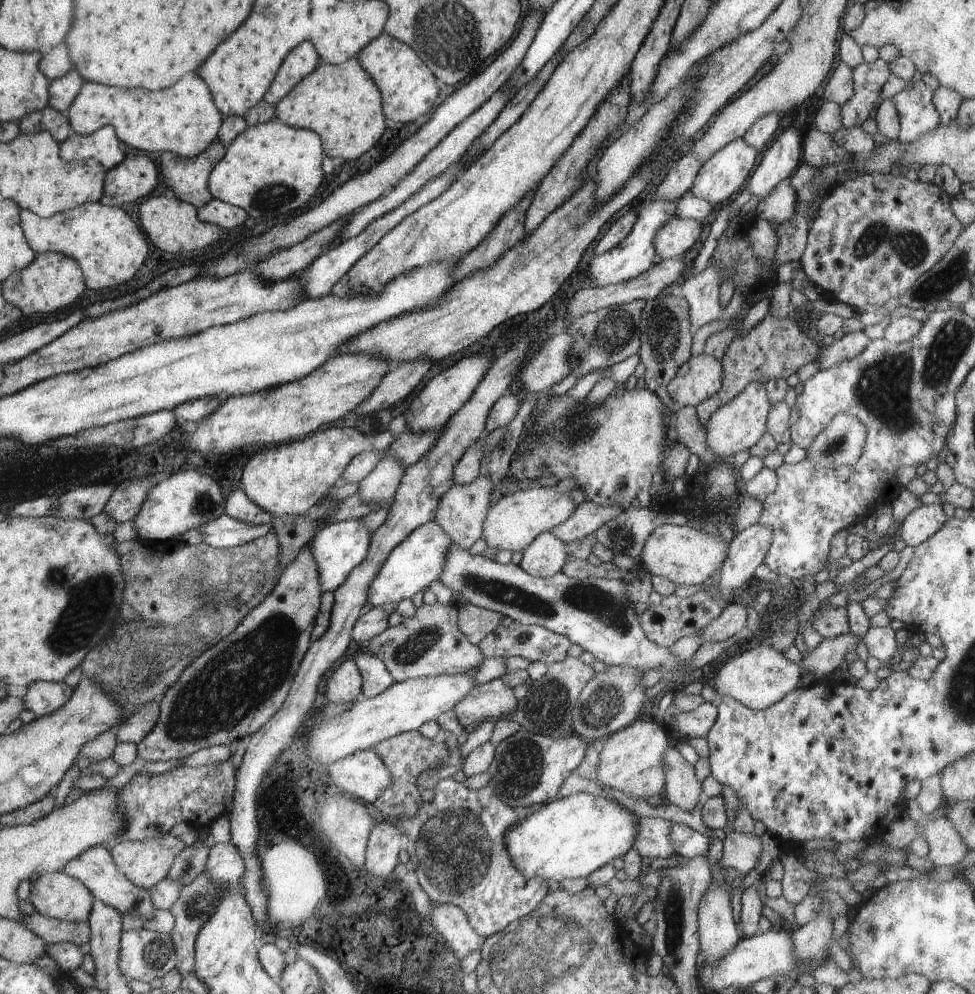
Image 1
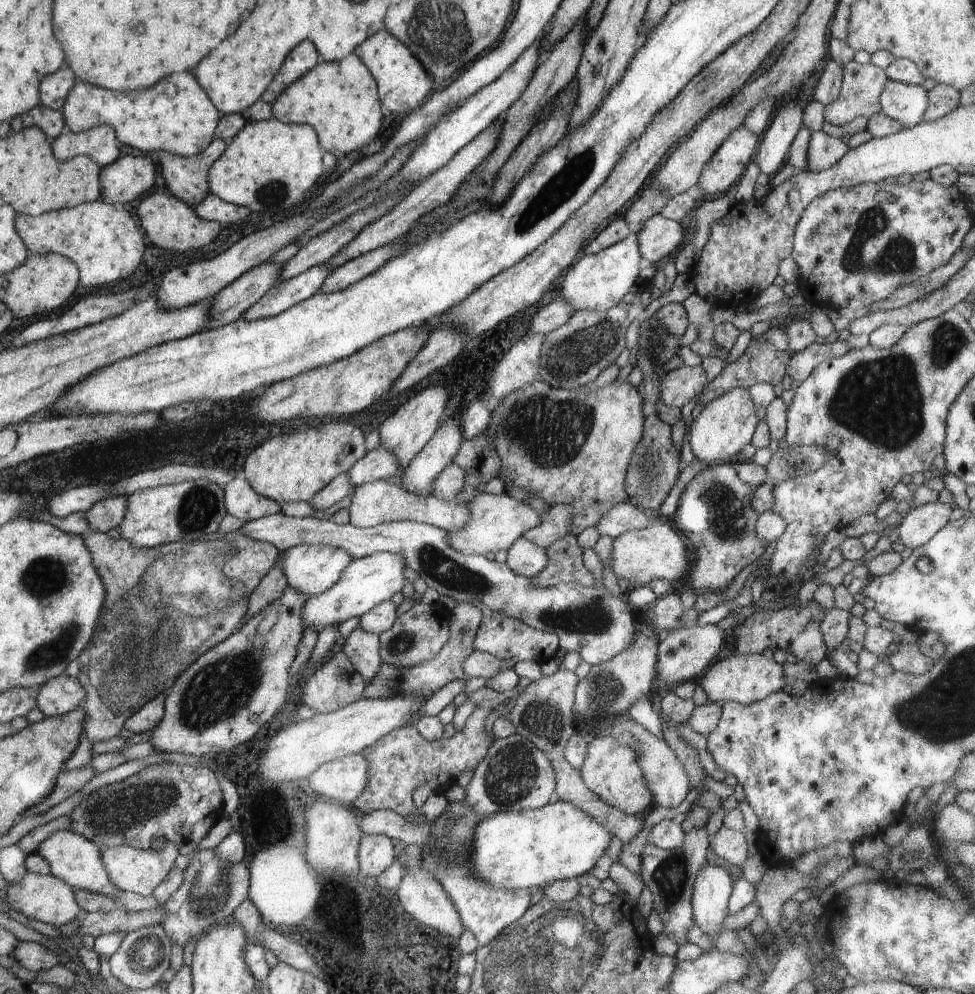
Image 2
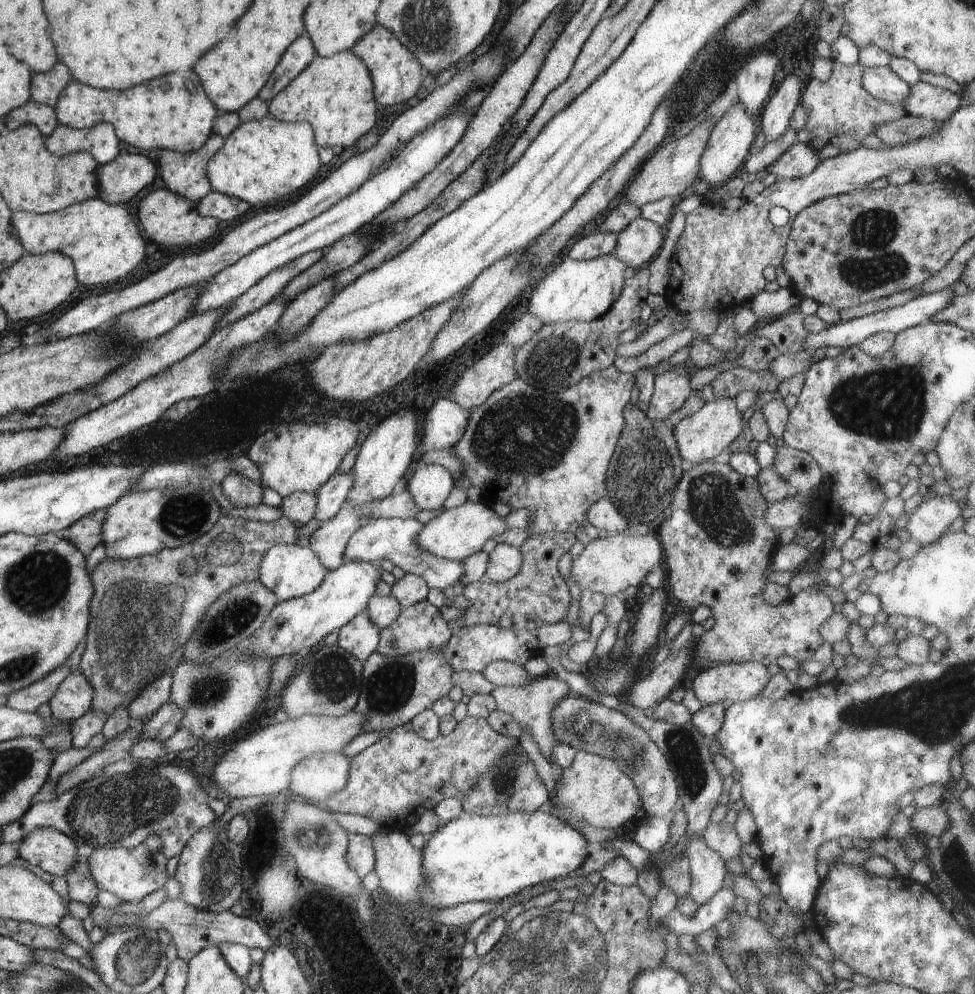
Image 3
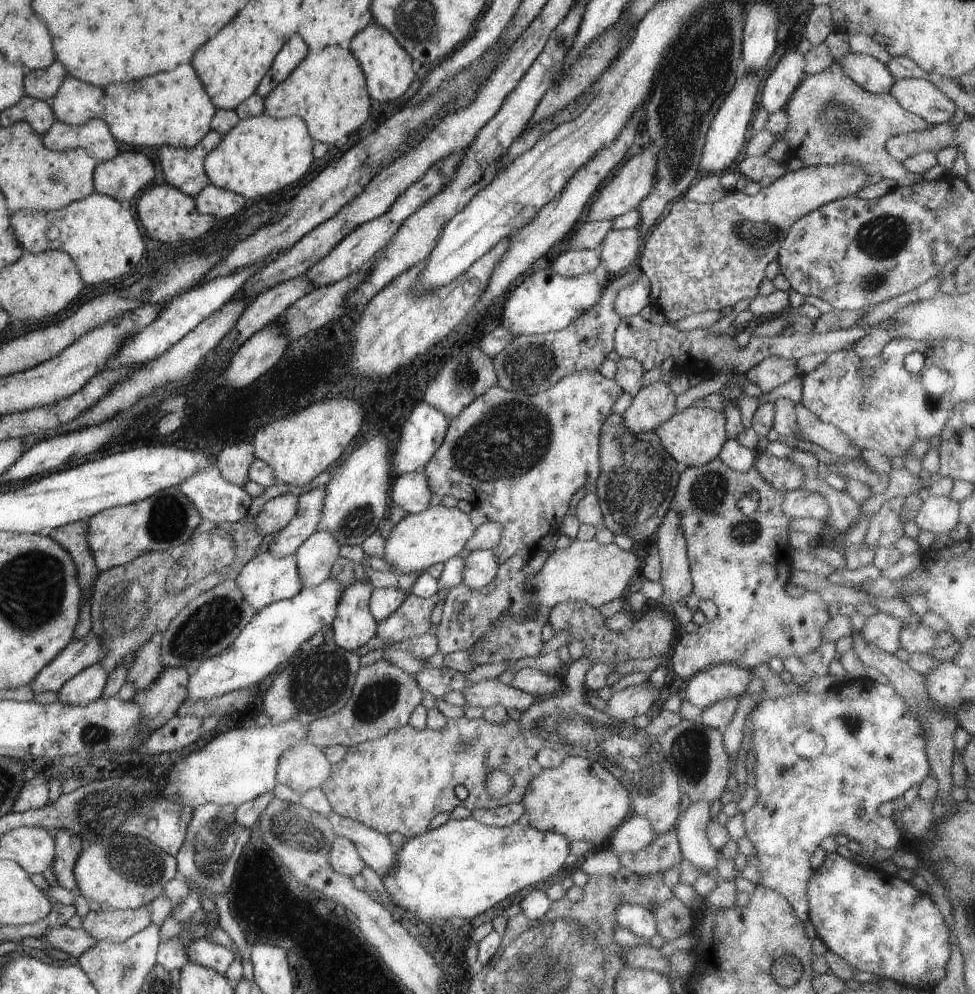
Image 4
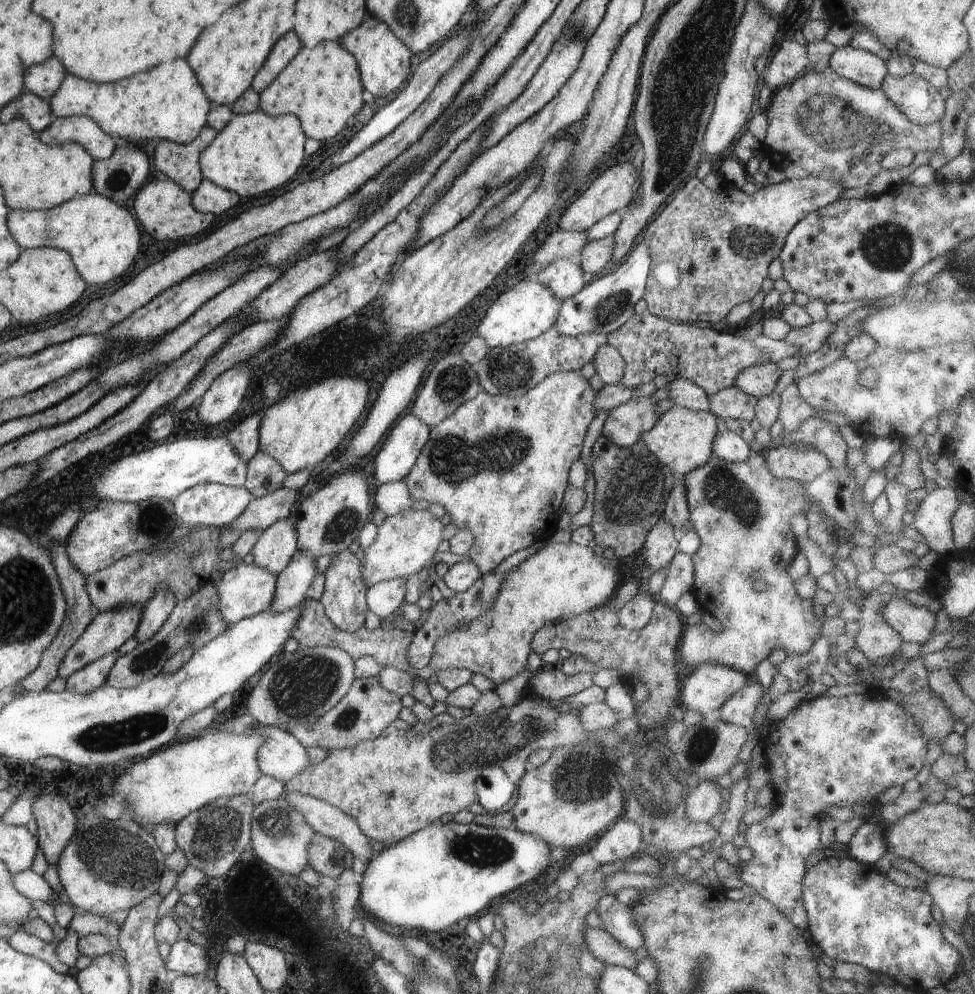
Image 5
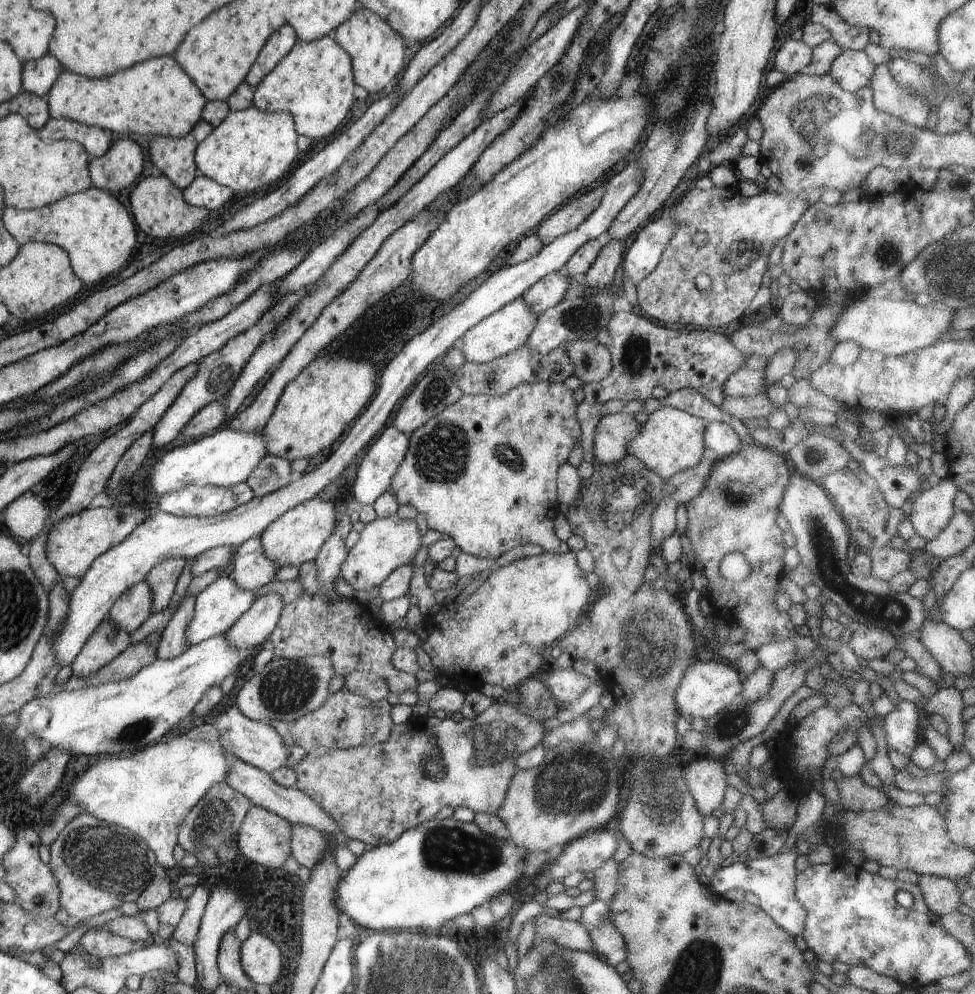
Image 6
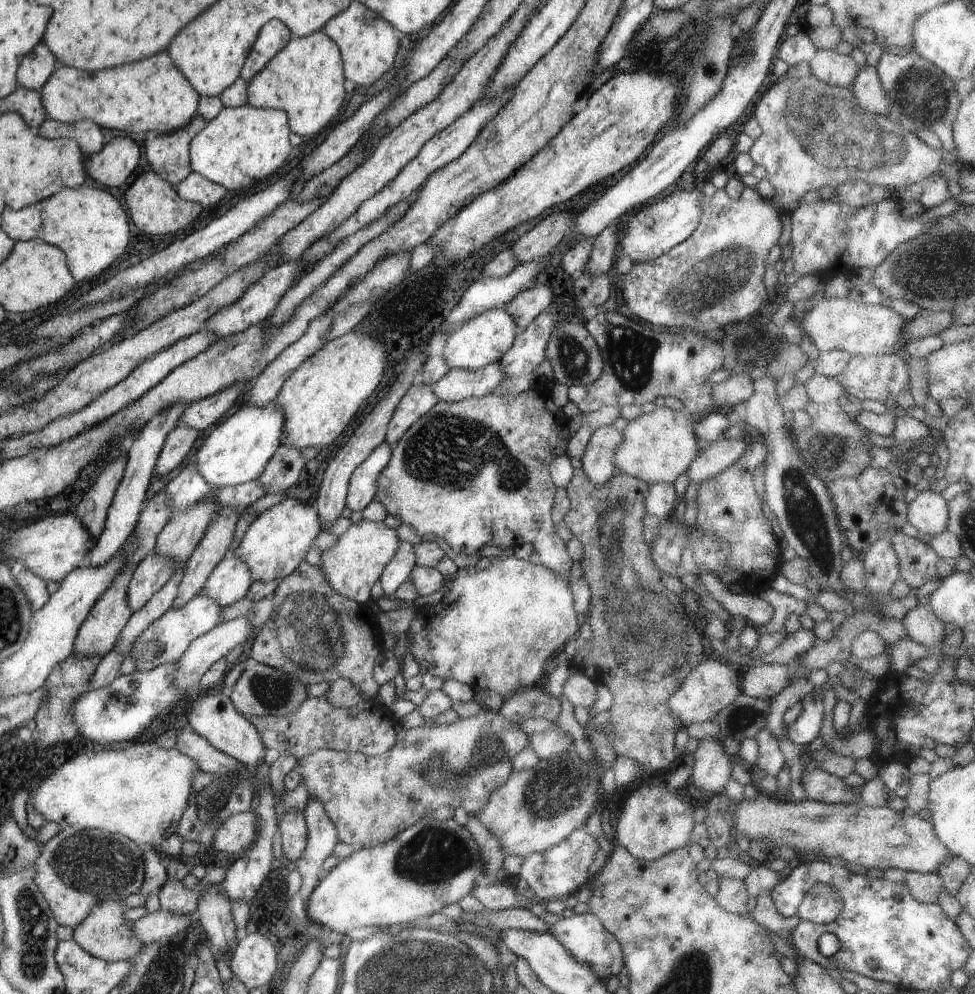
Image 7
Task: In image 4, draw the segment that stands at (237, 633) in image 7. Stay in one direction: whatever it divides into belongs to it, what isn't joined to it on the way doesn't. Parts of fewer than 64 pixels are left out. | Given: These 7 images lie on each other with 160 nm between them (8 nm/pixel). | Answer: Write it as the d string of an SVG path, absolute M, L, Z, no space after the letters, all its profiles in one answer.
M316 531L295 552L301 586L310 589L331 576L340 546L328 531Z

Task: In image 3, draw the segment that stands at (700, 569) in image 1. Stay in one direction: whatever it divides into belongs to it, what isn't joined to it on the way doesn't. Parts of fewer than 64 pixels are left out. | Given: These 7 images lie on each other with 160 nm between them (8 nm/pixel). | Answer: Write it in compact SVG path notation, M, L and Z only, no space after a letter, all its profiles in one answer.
M656 531L639 536L627 536L622 533L594 539L585 545L584 550L572 561L570 574L580 586L581 590L600 592L605 597L621 595L628 586L640 586L645 576L655 566L664 566L662 563L663 546Z

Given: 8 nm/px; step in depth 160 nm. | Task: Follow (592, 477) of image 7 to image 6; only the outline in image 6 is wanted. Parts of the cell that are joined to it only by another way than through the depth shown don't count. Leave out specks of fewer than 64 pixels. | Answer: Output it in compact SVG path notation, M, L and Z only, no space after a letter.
M609 414L600 418L594 433L594 460L605 465L617 463L627 455L627 446L639 432L634 415Z

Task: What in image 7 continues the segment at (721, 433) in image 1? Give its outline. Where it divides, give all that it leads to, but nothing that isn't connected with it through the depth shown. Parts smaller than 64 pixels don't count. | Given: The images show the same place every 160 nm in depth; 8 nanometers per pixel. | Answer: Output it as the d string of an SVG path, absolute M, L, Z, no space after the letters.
M666 406L632 419L623 431L623 441L616 447L613 459L617 472L649 485L657 482L674 484L699 453L694 425L686 411L675 411Z

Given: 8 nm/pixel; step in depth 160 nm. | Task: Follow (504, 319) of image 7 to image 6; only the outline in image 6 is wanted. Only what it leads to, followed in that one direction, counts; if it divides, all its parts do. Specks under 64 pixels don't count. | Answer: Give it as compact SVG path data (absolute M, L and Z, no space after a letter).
M521 296L503 306L494 314L478 321L473 327L470 327L462 337L462 347L466 362L489 363L495 358L507 355L513 350L524 347L528 337L534 330L537 321L537 314L529 309L529 305L521 299Z

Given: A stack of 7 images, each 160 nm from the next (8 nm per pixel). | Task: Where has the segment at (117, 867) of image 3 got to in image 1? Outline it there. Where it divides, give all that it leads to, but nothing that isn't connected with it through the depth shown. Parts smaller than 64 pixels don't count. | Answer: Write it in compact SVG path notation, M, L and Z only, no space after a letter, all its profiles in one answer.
M170 833L159 839L146 839L143 841L120 841L112 846L111 855L116 866L136 885L144 890L167 878L175 858L185 849L184 842L179 838L172 838Z

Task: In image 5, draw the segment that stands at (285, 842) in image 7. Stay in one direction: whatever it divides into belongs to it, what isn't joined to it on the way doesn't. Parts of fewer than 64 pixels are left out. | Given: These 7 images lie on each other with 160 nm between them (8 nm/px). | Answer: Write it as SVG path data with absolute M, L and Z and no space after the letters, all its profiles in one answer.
M316 834L308 844L309 865L320 875L337 878L353 865L353 854L337 840Z

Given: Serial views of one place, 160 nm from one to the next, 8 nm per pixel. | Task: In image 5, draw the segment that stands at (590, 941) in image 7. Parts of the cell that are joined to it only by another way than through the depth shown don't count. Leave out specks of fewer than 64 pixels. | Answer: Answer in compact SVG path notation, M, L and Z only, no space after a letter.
M604 895L595 910L602 919L603 929L622 946L634 952L642 948L643 936L634 922L630 906L622 904L614 895Z

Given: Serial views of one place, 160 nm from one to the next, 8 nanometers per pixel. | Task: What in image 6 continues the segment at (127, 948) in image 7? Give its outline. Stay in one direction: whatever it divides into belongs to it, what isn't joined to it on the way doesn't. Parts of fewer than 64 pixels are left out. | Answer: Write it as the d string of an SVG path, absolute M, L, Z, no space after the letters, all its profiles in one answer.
M91 929L81 937L78 946L84 953L103 959L137 951L146 944L143 944L142 941L121 937L104 929Z

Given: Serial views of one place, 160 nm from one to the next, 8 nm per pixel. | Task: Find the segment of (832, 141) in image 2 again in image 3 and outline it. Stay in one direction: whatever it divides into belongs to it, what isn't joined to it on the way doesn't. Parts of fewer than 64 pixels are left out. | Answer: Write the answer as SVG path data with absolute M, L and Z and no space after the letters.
M794 143L776 162L769 164L764 175L774 174L778 179L800 178L812 172L819 164L817 150L807 143Z

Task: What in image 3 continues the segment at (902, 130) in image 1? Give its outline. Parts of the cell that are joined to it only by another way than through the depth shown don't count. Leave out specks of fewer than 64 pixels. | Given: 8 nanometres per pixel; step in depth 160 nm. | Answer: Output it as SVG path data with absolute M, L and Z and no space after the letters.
M889 66L862 67L861 85L875 99L892 105L902 105L911 93L911 86L904 82Z

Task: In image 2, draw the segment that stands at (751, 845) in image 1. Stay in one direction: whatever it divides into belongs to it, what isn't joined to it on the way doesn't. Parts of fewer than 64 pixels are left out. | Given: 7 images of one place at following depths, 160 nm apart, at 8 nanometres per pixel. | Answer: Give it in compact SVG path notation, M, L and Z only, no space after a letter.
M724 826L710 835L709 848L716 856L720 856L734 866L740 867L748 857L748 844L744 833Z

